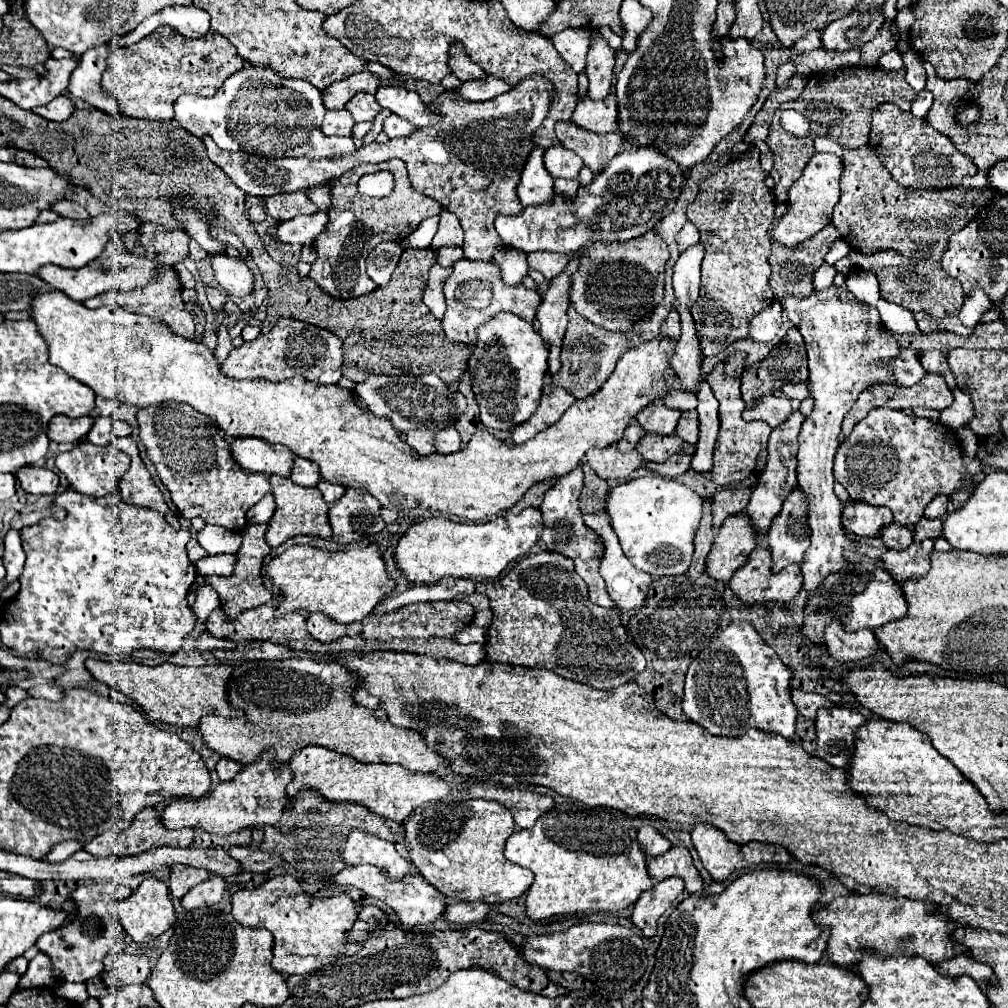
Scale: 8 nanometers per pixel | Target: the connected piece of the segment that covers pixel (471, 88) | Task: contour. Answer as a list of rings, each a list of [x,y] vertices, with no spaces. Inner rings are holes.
[[[486,76],[486,78],[480,78],[480,80],[462,82],[456,92],[460,92],[460,96],[464,96],[464,100],[484,102],[484,100],[492,100],[494,96],[504,94],[508,90],[510,90],[510,86],[504,84],[504,80],[500,80],[496,76]]]

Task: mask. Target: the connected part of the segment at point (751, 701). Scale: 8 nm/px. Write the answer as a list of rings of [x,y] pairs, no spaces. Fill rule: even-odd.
[[[734,622],[724,628],[690,664],[686,672],[682,712],[696,724],[700,724],[706,732],[716,736],[742,736],[750,728],[778,732],[782,736],[790,736],[796,730],[796,706],[792,704],[792,678],[794,670],[786,666],[778,654],[758,636],[752,624]]]

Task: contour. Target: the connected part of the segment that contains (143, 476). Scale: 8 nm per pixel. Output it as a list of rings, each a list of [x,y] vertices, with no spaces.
[[[116,438],[114,444],[132,458],[132,464],[130,464],[128,472],[120,480],[122,500],[126,504],[138,504],[138,506],[152,508],[152,510],[156,510],[160,514],[168,514],[170,508],[168,508],[162,492],[156,488],[156,484],[154,484],[150,472],[146,470],[144,462],[140,460],[136,442],[134,440],[120,440],[120,438]]]

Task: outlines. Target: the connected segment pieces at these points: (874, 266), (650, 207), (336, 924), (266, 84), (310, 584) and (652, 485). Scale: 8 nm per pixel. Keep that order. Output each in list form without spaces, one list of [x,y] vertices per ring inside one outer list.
[[[850,248],[846,258],[852,260],[856,270],[872,272],[878,278],[884,300],[894,302],[914,314],[928,312],[928,316],[936,316],[936,320],[940,320],[940,316],[958,316],[958,312],[962,310],[962,304],[964,304],[962,286],[956,282],[956,278],[948,276],[942,270],[940,262],[904,258],[896,250],[888,250],[888,248],[872,252],[872,254],[864,254],[860,250]]]
[[[654,148],[622,150],[600,176],[588,186],[580,186],[574,198],[554,194],[552,204],[524,206],[520,214],[500,214],[494,226],[504,246],[512,246],[526,254],[546,250],[566,256],[578,254],[588,244],[628,242],[652,230],[656,222],[668,216],[680,196],[682,170]]]
[[[274,876],[254,890],[232,894],[232,916],[236,922],[252,928],[266,928],[274,936],[272,968],[282,976],[308,974],[332,962],[336,956],[352,956],[360,944],[346,944],[344,934],[352,928],[358,912],[354,900],[346,894],[316,898],[302,890],[292,876]]]
[[[244,66],[232,74],[220,90],[209,98],[197,94],[184,94],[174,104],[174,120],[194,136],[212,136],[224,150],[244,150],[248,154],[276,158],[308,158],[322,160],[356,152],[352,138],[324,136],[320,124],[324,118],[324,104],[320,90],[308,82],[286,80],[276,76],[270,68]]]
[[[298,544],[286,552],[274,556],[266,570],[274,584],[280,586],[284,602],[278,606],[278,614],[294,610],[322,610],[336,622],[356,622],[372,614],[374,606],[394,590],[396,580],[386,572],[384,558],[380,554],[380,544],[368,544],[348,550],[320,550],[308,544]]]
[[[658,474],[614,484],[606,494],[606,512],[624,556],[638,570],[652,576],[678,576],[688,572],[694,554],[694,536],[702,518],[702,504],[702,496],[686,484]]]

